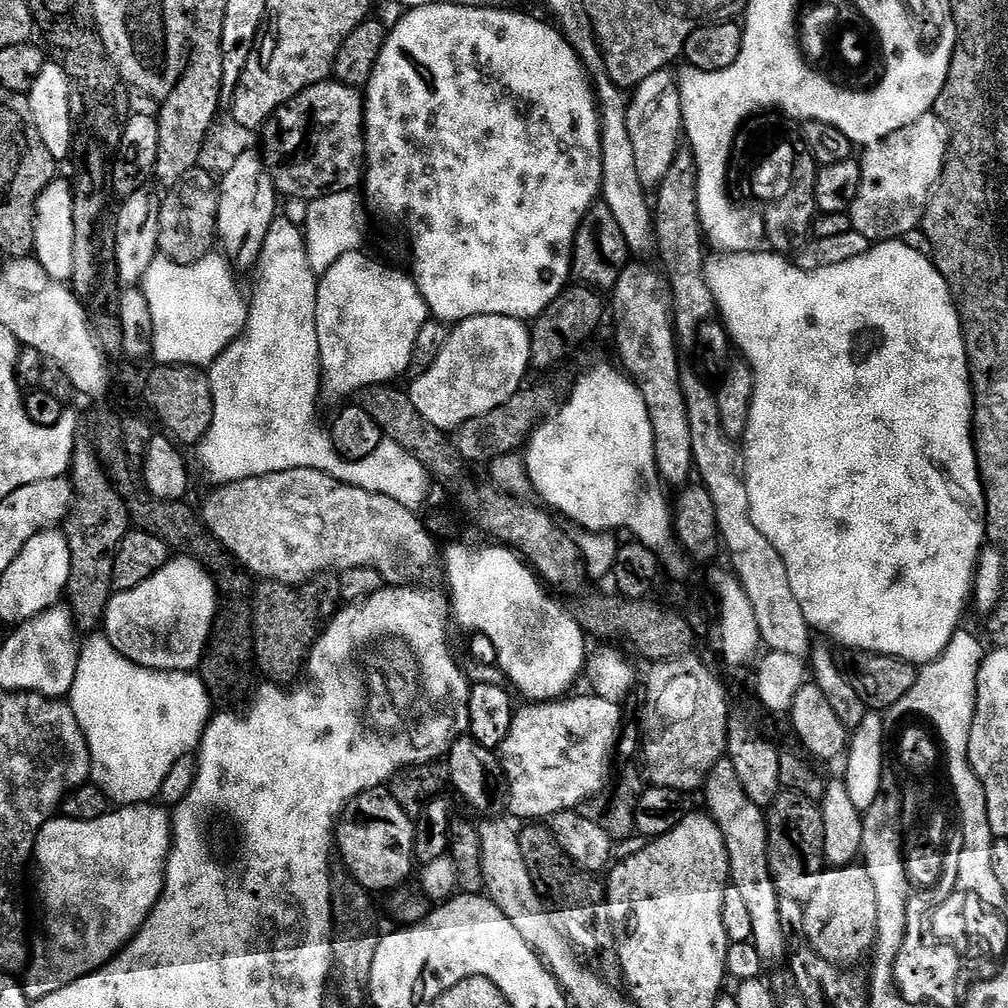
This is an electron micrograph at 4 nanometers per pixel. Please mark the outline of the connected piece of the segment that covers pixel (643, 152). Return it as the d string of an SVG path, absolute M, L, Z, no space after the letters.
M651 76L637 84L628 101L628 129L630 142L634 142L634 162L638 166L638 178L645 186L658 186L666 178L671 163L682 148L682 129L684 126L682 102L680 94L670 83L663 84L663 79Z

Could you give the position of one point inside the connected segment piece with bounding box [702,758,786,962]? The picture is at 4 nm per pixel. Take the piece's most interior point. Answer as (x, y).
(744, 826)

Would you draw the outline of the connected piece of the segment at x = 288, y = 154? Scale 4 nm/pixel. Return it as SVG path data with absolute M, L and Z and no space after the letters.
M311 84L281 106L284 120L275 112L264 123L262 159L272 180L284 174L281 197L297 196L311 202L330 192L351 192L361 187L366 167L364 101L361 89L350 84Z

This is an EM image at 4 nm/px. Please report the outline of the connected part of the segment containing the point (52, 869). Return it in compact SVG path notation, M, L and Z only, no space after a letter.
M151 803L133 804L131 806L120 806L109 811L108 815L98 818L94 822L82 822L81 820L70 820L67 818L53 818L47 820L36 839L36 850L34 853L34 868L36 864L36 900L40 903L40 933L30 944L30 955L23 969L22 987L29 1001L35 1002L62 990L62 986L73 984L78 978L104 967L113 956L123 949L124 945L140 931L144 920L151 914L152 908L158 902L161 892L164 890L164 870L168 867L168 853L172 851L172 825L169 813L163 807L152 808Z

